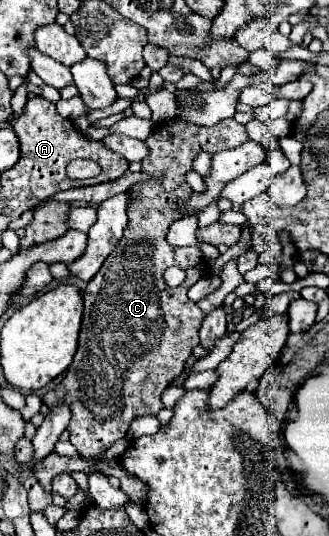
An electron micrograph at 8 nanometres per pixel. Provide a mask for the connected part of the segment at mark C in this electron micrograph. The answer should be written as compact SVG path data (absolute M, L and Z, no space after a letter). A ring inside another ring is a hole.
M225 119L215 127L195 127L193 123L163 121L153 133L145 139L149 155L143 159L143 171L151 173L149 181L135 183L129 189L129 223L117 247L105 259L97 275L87 283L83 291L85 311L79 331L79 345L73 357L73 363L67 367L63 381L49 389L43 397L47 407L57 407L65 403L71 411L71 421L67 431L71 433L71 443L83 457L93 457L103 453L113 441L123 439L131 421L139 415L157 415L163 409L161 393L167 385L181 375L185 361L191 357L195 345L199 345L199 323L203 321L203 311L187 297L187 289L205 275L203 255L199 247L173 247L165 241L165 233L173 221L179 219L175 215L175 199L187 199L191 195L191 187L185 181L185 171L191 169L195 155L203 149L209 153L217 153L221 149L239 147L249 139L245 125L239 125L235 119ZM171 266L181 267L187 271L187 279L179 287L165 285L165 269Z

